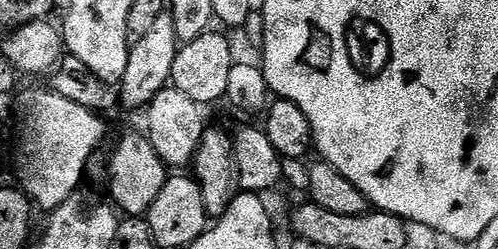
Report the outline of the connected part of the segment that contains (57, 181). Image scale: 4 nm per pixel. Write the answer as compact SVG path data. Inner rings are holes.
M53 88L30 89L27 93L19 92L18 113L22 118L18 125L22 128L22 166L18 173L22 176L20 188L35 206L45 211L59 209L65 201L71 200L86 173L86 165L93 153L99 152L102 140L106 137L106 125L101 116L88 107L80 107L80 103L72 103L72 99L64 99L64 95L55 93Z

